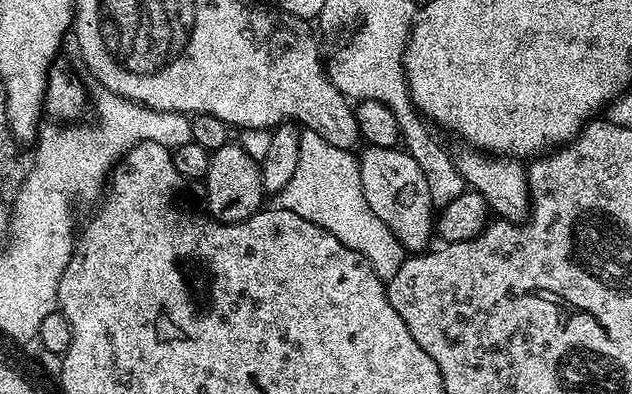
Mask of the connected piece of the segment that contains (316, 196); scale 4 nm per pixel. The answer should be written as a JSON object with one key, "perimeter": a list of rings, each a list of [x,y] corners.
{"perimeter":[[[309,131],[302,133],[300,139],[300,163],[296,163],[296,171],[292,179],[283,187],[280,194],[281,208],[292,211],[336,235],[344,247],[352,247],[376,271],[376,275],[388,279],[400,271],[406,260],[407,250],[376,219],[376,211],[368,207],[368,199],[364,199],[364,187],[360,183],[357,156],[351,150],[332,147],[328,139]]]}

